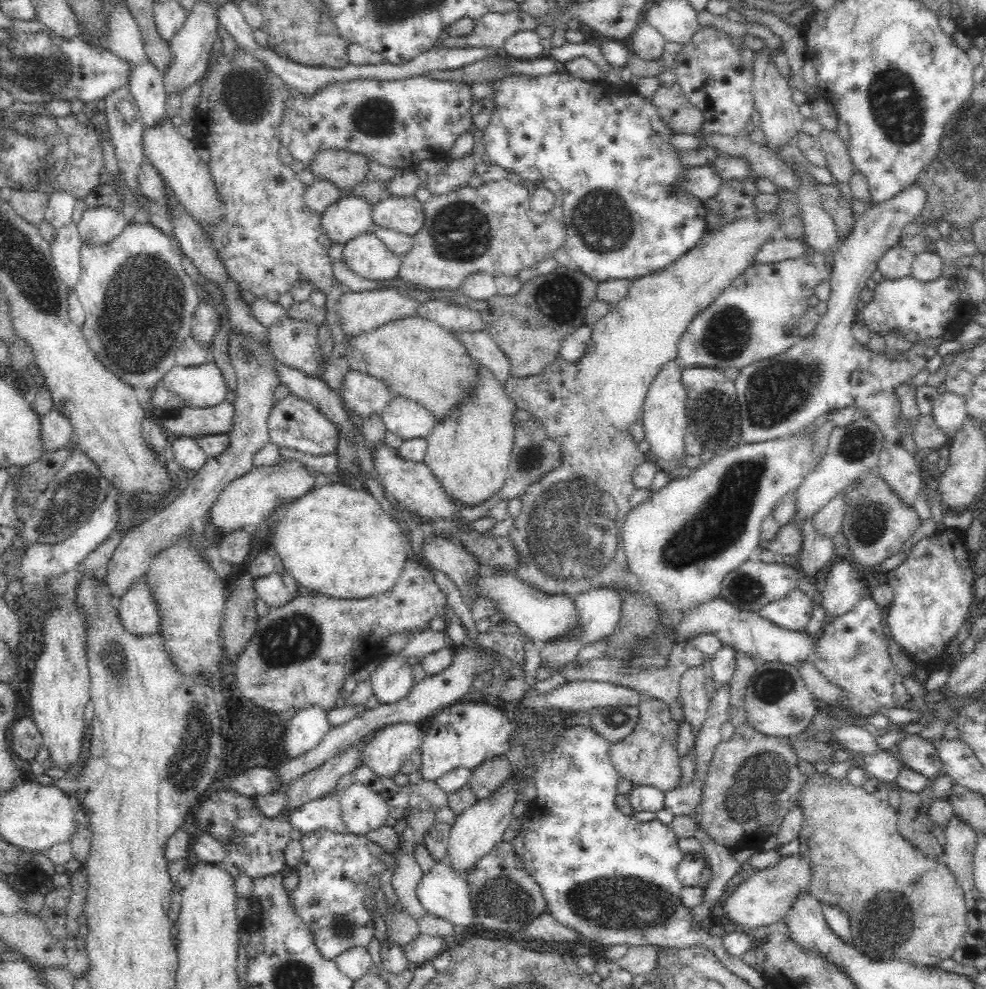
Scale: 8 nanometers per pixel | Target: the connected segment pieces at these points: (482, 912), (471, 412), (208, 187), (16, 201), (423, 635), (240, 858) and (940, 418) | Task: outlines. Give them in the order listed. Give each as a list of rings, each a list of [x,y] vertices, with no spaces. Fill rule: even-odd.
[[[497,842],[468,872],[466,882],[475,912],[474,922],[492,930],[518,930],[520,933],[536,916],[547,912],[546,899],[540,885],[525,871],[522,859],[516,855],[512,843]]]
[[[481,364],[478,377],[479,384],[468,394],[468,400],[460,402],[460,406],[456,406],[458,410],[452,410],[452,414],[439,419],[428,434],[423,460],[444,490],[465,506],[478,506],[490,500],[504,486],[515,433],[513,410],[516,408],[512,399]]]
[[[168,121],[156,127],[146,127],[143,133],[143,154],[157,170],[164,182],[172,188],[177,199],[199,224],[218,226],[224,219],[224,203],[210,175],[209,165],[198,156],[193,140],[183,138],[178,133],[176,122]]]
[[[11,190],[7,193],[9,203],[14,212],[30,222],[30,224],[41,226],[45,221],[46,205],[49,196],[45,191]]]
[[[425,627],[424,630],[414,632],[414,636],[408,640],[408,643],[400,650],[399,654],[404,659],[416,657],[422,660],[426,654],[443,650],[449,645],[451,644],[445,631],[434,632],[434,630]]]
[[[226,789],[208,792],[194,814],[196,827],[200,826],[204,832],[226,845],[222,865],[232,863],[252,879],[287,871],[284,849],[292,839],[290,831],[293,829],[288,818],[282,815],[272,818],[262,816],[253,806],[251,797],[236,797]]]
[[[949,391],[936,397],[931,413],[938,429],[942,429],[949,438],[963,425],[968,415],[964,397]]]

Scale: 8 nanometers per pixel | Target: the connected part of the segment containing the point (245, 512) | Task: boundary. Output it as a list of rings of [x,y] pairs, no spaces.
[[[296,458],[280,459],[272,466],[252,467],[246,474],[223,488],[203,523],[206,528],[217,528],[221,534],[244,528],[253,530],[284,502],[290,504],[316,487],[314,472],[308,470],[304,463]]]

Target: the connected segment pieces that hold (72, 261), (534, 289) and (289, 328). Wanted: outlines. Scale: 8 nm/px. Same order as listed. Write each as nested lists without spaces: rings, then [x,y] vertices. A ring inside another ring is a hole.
[[[70,221],[55,230],[51,244],[52,263],[69,289],[74,289],[79,279],[80,250],[83,246],[77,225]]]
[[[574,264],[557,265],[550,273],[535,275],[512,296],[496,293],[488,300],[468,298],[460,288],[430,290],[434,298],[477,310],[484,322],[484,330],[491,334],[509,360],[509,374],[527,378],[540,374],[559,356],[562,341],[577,326],[583,324],[585,309],[596,299],[597,284],[593,278],[580,272]]]
[[[286,317],[269,326],[271,354],[282,364],[321,378],[327,360],[319,360],[315,323]]]

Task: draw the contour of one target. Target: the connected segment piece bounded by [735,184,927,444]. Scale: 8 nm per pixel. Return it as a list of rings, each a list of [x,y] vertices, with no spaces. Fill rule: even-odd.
[[[910,185],[908,188],[895,194],[887,201],[874,203],[855,221],[850,236],[840,243],[833,262],[833,271],[829,278],[831,293],[826,302],[827,311],[820,314],[818,322],[812,331],[805,337],[800,337],[789,349],[772,358],[753,362],[744,366],[738,373],[735,381],[736,397],[740,403],[740,440],[744,443],[766,442],[774,438],[790,438],[800,434],[806,426],[818,421],[818,416],[829,410],[854,407],[865,412],[866,419],[872,422],[883,432],[886,443],[895,444],[900,429],[900,398],[896,395],[896,388],[908,382],[918,372],[926,368],[927,360],[923,356],[914,355],[912,358],[900,357],[888,359],[883,353],[877,353],[867,346],[860,344],[851,333],[854,322],[854,310],[860,302],[862,289],[871,283],[872,272],[877,269],[880,258],[898,244],[902,229],[909,222],[920,216],[923,209],[926,191],[920,185]]]

